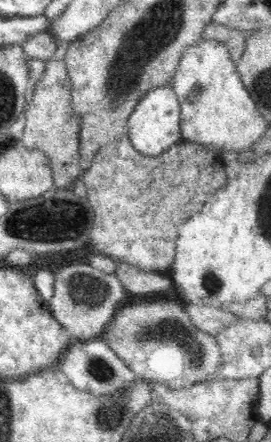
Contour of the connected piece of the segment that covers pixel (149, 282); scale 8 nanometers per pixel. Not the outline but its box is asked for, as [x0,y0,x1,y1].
[115,261,173,295]

